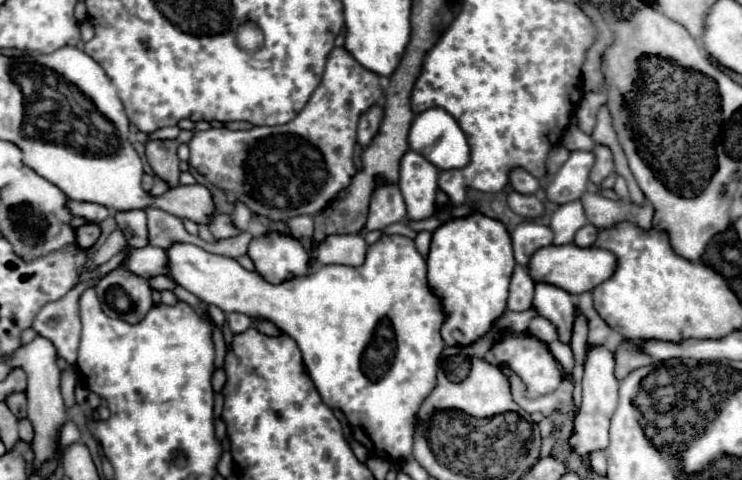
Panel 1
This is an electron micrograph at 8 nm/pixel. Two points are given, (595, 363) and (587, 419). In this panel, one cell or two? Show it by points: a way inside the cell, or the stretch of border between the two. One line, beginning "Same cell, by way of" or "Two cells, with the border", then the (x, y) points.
Same cell, by way of (598, 388)

